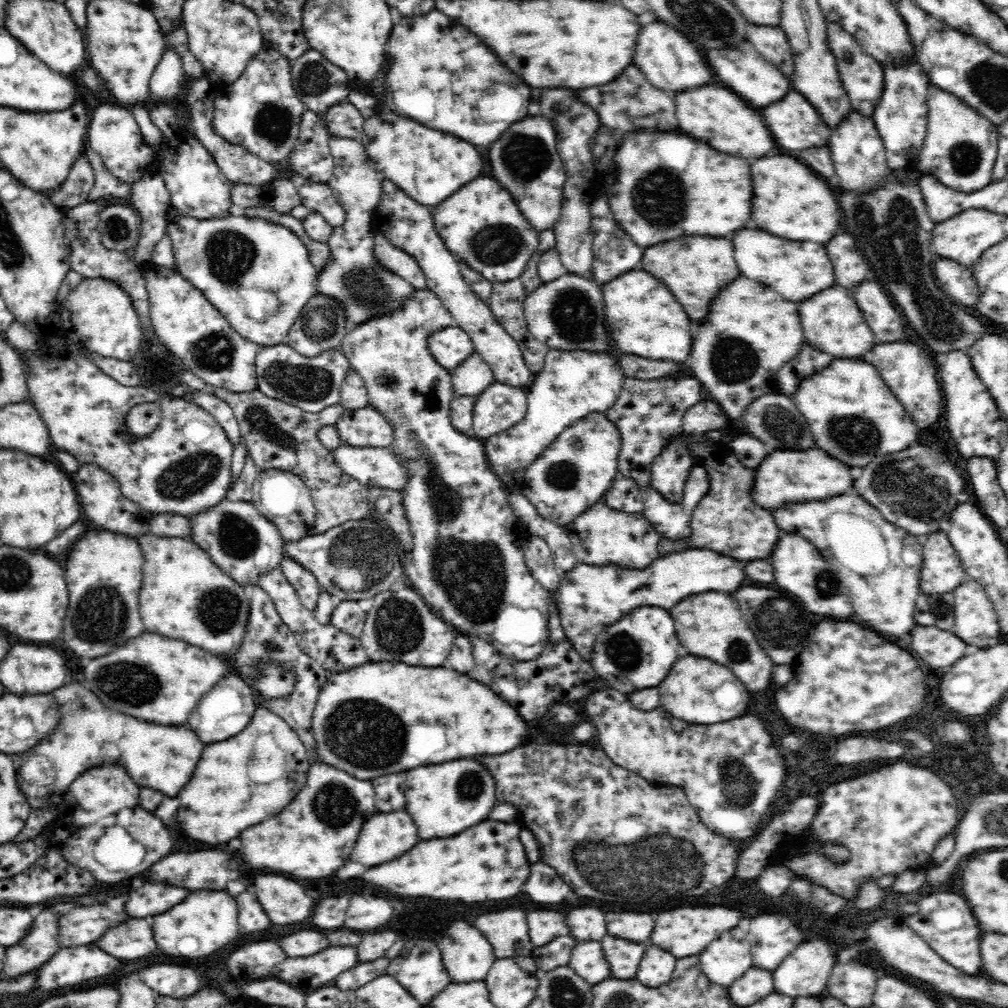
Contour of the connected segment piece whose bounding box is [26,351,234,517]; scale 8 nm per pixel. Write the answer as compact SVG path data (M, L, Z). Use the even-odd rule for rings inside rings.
M48 351L26 362L27 385L30 401L46 423L54 446L73 454L81 464L95 462L119 482L120 492L130 501L157 514L176 513L189 516L204 512L227 498L232 483L231 462L234 446L216 419L197 404L172 396L160 396L138 385L127 387L104 374L95 363L82 355L68 351ZM156 402L161 404L162 418L156 432L132 441L127 436L124 418L137 404Z

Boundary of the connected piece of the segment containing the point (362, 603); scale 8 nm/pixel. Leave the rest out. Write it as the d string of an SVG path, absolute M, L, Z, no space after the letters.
M373 599L337 601L330 616L330 623L348 635L360 637L372 605Z

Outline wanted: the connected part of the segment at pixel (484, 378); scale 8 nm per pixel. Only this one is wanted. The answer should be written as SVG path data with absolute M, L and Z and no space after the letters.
M474 351L470 356L450 370L454 396L477 397L495 382L490 365Z

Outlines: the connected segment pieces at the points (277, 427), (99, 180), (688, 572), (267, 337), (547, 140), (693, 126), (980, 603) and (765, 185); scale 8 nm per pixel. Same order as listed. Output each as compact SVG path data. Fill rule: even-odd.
M188 370L182 372L181 382L182 385L213 394L232 407L247 451L262 471L288 471L306 483L311 490L317 512L315 530L318 534L334 526L343 525L344 522L362 520L370 516L370 487L346 474L333 457L332 449L326 448L320 441L320 428L334 424L334 421L342 416L345 409L342 405L334 405L317 413L307 413L297 406L272 399L257 388L248 392L232 392L224 387L208 384Z
M88 144L84 146L84 155L90 162L96 183L96 187L91 191L89 196L91 201L96 201L102 196L113 196L114 198L121 199L128 199L128 196L131 196L131 184L114 177L112 172L106 168L98 153L92 150Z
M686 549L682 552L660 556L644 570L624 569L620 565L592 566L579 562L562 575L558 582L558 588L549 593L549 599L551 606L558 611L565 639L573 645L585 662L592 664L591 656L594 653L594 646L596 646L596 640L600 638L602 631L617 623L620 618L628 616L633 610L643 606L670 610L686 596L691 597L692 594L698 594L698 592L710 592L710 590L734 592L742 586L744 580L746 580L746 574L736 560L724 558L710 549Z
M172 213L167 222L167 236L170 239L170 243L172 243L175 270L204 294L204 297L226 317L231 327L241 337L247 338L252 343L256 343L259 348L282 343L282 337L289 333L291 326L295 323L301 310L309 304L314 296L317 296L318 280L320 280L318 269L311 263L306 245L304 245L296 234L293 234L284 226L279 226L278 224L270 223L260 218L247 218L246 216L231 215L228 218L196 219Z
M530 116L508 126L488 150L494 180L498 180L512 194L520 213L538 232L553 228L559 221L563 205L564 184L568 174L557 151L557 143L556 129L551 120L544 116Z
M700 86L688 92L680 92L674 98L674 106L680 128L720 152L734 154L740 158L760 158L776 148L772 132L766 128L762 116L748 108L734 92L726 88Z
M972 579L953 590L954 628L952 632L970 646L994 646L1000 627L994 605L982 588Z
M774 156L774 158L764 158L764 160L758 160L758 162L752 162L752 188L754 188L754 196L752 196L752 222L756 228L762 228L766 232L774 232L774 236L782 236L782 238L790 238L790 240L812 240L812 242L820 242L820 244L826 244L838 230L840 230L840 218L842 218L842 212L838 208L838 202L836 206L832 206L832 192L828 190L828 186L818 180L804 164L800 164L798 160L794 158L788 158L788 156Z

